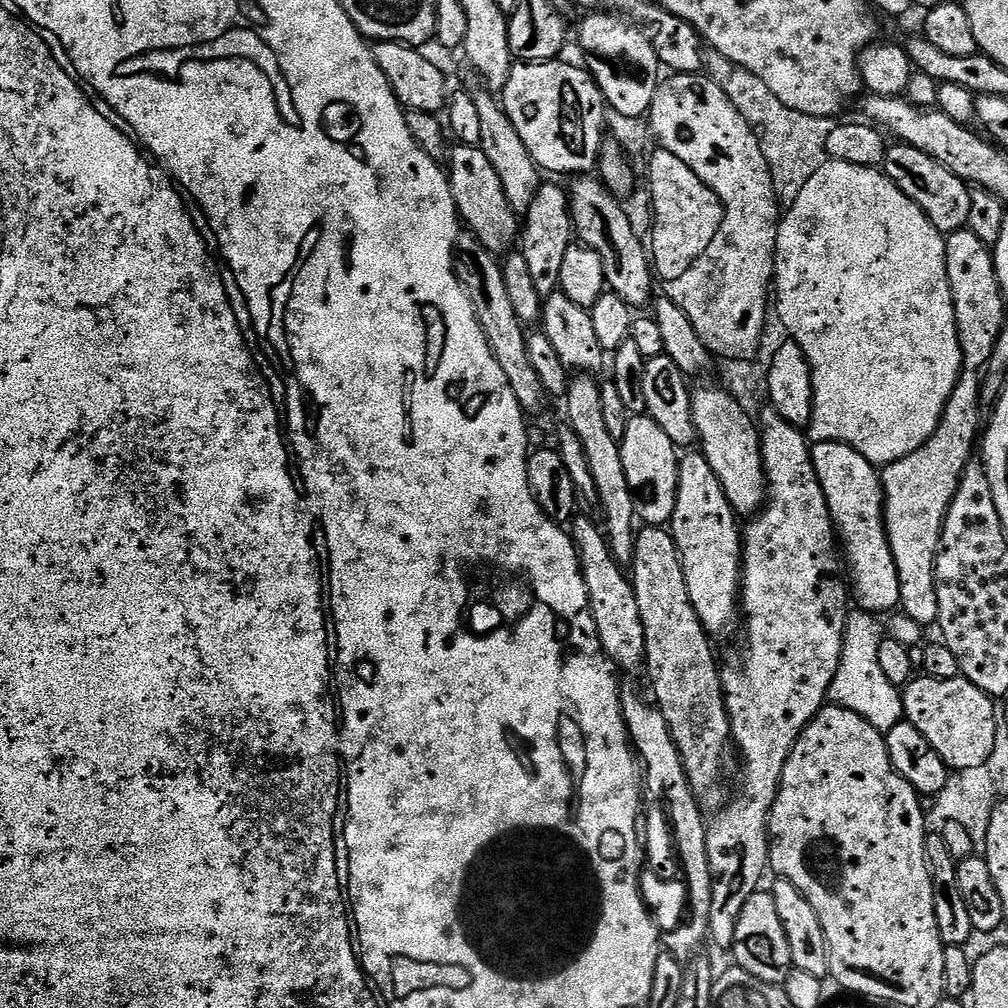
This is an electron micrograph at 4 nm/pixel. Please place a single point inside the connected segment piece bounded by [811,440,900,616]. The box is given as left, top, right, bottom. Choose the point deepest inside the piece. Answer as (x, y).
(851, 484)

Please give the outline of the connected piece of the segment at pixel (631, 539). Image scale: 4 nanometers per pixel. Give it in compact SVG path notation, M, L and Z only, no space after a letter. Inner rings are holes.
M576 372L568 381L568 393L562 398L562 404L565 414L568 415L567 427L572 428L574 434L578 434L578 442L582 442L582 450L586 450L586 462L590 462L590 474L594 477L594 484L598 486L602 524L606 529L608 544L618 563L628 566L632 563L632 555L636 549L636 503L632 497L630 482L626 478L626 469L622 467L620 442L606 427L605 413L602 410L602 384L600 380L596 381L596 378L586 372Z

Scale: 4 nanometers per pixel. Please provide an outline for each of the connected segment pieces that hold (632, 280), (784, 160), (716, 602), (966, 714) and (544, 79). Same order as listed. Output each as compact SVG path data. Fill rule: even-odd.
M580 178L570 188L570 207L572 209L572 227L579 243L594 250L604 263L604 278L607 287L640 310L648 299L651 301L652 280L654 284L654 264L646 251L646 244L640 241L638 233L632 229L632 220L624 213L619 199L613 196L599 179Z
M736 68L729 74L728 80L723 81L724 93L734 102L738 114L746 118L749 126L755 130L756 137L760 140L762 154L768 163L770 178L773 176L796 176L796 180L788 180L788 188L780 184L780 180L773 180L772 185L776 191L776 199L781 205L790 206L794 198L798 198L796 192L802 194L802 186L818 174L818 170L829 159L826 150L826 138L830 138L830 130L834 130L837 121L830 116L811 116L802 114L798 110L790 110L786 102L782 102L770 91L770 86L745 68ZM804 168L812 168L812 172L804 172Z
M692 450L681 455L678 498L670 531L680 552L690 602L704 623L704 631L712 638L734 635L736 616L738 620L742 612L742 528L736 523L738 517L704 453Z
M917 675L909 684L903 685L904 720L913 724L938 750L942 762L949 769L961 772L974 766L982 766L990 758L996 741L996 704L997 701L987 696L978 686L965 680L963 676L955 676L949 680Z
M557 58L545 60L543 64L513 63L506 78L502 103L537 168L545 173L588 174L599 165L600 148L606 139L604 95L587 67L580 65L579 68L562 61Z

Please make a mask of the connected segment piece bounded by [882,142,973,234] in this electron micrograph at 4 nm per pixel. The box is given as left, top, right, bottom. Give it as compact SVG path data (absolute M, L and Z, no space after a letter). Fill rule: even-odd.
M903 142L893 143L884 156L882 171L922 209L939 232L951 234L968 228L973 189L930 154Z

